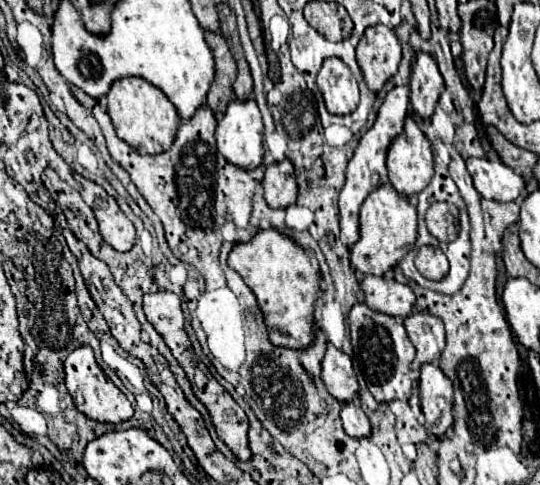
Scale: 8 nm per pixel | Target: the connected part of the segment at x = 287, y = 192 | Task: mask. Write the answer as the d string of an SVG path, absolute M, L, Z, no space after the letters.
M285 158L265 168L263 196L271 208L287 208L297 200L297 182L293 174L293 164Z

